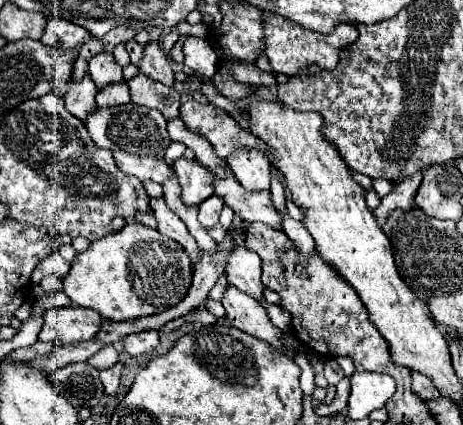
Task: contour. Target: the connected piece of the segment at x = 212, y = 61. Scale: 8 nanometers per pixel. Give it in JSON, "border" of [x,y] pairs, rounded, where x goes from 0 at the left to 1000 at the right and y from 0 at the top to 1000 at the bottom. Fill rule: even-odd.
{"border":[[[404,87],[395,101],[395,153],[421,176],[456,186],[469,167],[469,125],[447,92]]]}

